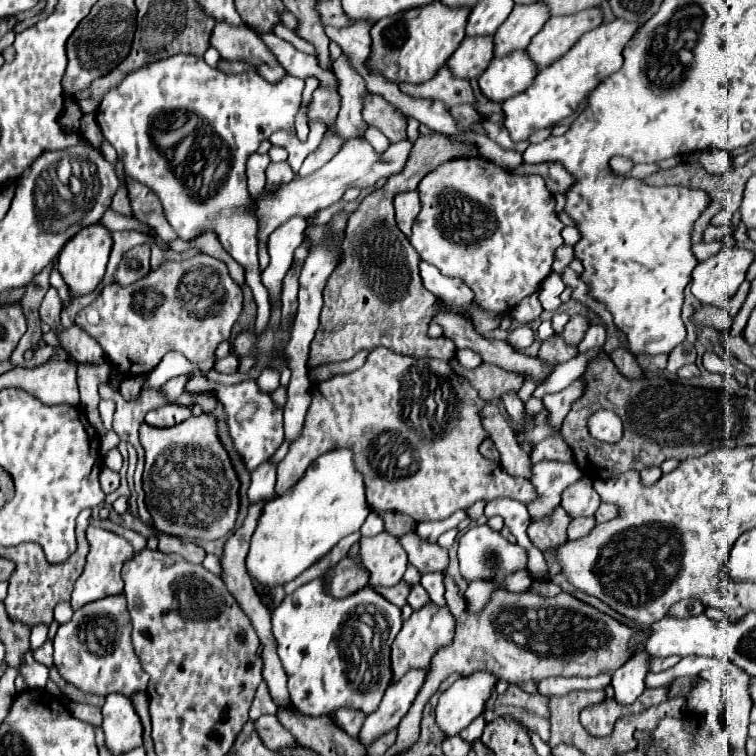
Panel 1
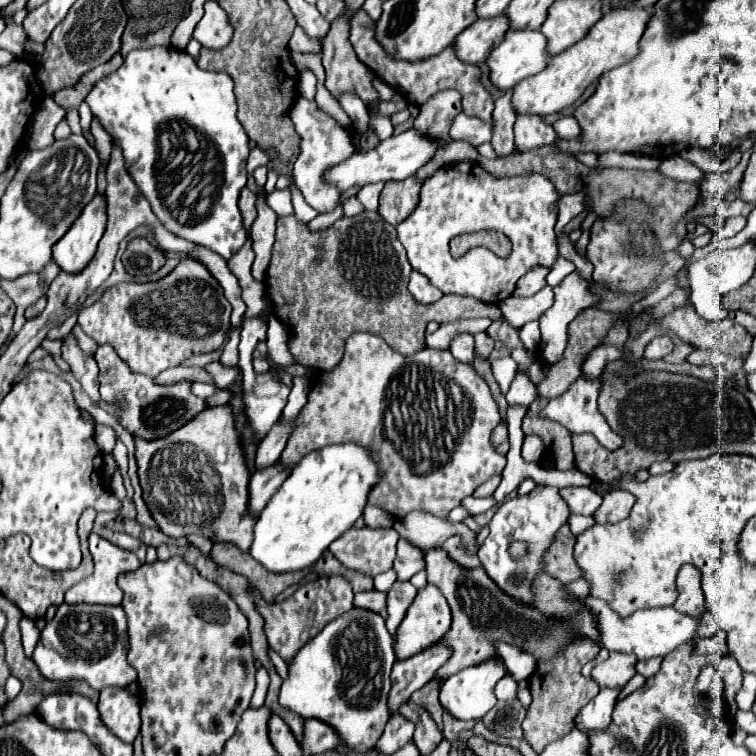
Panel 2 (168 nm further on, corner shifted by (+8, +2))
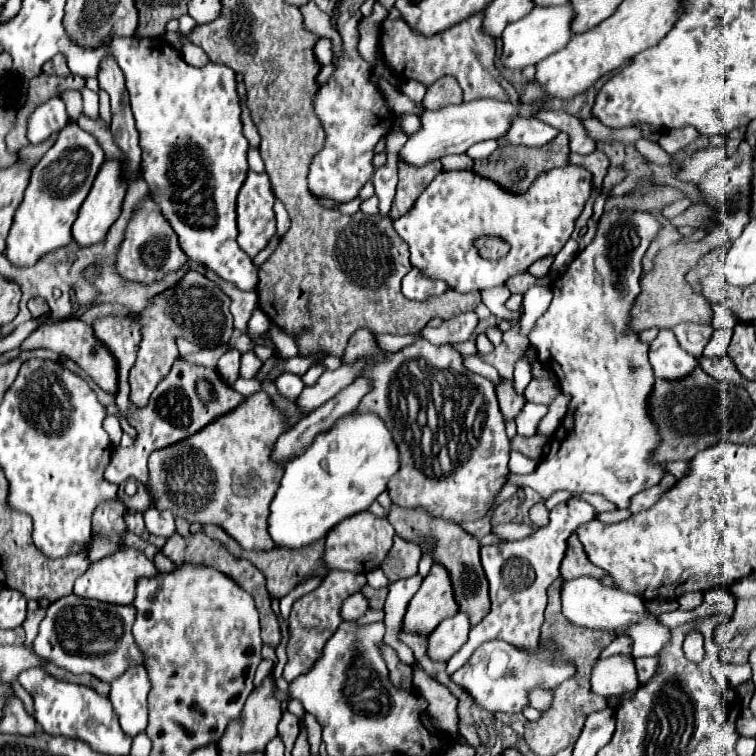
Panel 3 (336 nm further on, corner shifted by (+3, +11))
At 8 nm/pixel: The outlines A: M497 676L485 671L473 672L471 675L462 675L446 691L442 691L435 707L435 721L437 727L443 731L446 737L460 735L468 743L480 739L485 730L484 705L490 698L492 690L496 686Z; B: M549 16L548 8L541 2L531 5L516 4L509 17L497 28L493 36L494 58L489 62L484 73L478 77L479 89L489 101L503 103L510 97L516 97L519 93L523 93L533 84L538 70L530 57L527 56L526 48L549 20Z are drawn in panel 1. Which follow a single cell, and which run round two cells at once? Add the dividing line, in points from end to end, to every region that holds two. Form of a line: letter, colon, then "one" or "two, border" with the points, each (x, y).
A: two, border (483, 712), (471, 722), (461, 734)
B: two, border (525, 50), (514, 50), (494, 58)

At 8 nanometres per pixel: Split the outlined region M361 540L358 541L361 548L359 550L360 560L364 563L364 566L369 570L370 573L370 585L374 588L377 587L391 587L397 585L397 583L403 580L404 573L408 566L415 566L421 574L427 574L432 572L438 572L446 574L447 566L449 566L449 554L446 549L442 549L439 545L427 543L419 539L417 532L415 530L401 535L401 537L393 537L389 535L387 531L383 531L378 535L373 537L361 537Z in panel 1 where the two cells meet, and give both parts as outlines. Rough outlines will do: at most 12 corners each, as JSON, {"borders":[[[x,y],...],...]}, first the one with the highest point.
{"borders":[[[415,530],[398,538],[408,564],[421,574],[446,574],[449,554],[419,539]],[[383,531],[358,541],[370,585],[403,580],[408,555],[398,537]]]}

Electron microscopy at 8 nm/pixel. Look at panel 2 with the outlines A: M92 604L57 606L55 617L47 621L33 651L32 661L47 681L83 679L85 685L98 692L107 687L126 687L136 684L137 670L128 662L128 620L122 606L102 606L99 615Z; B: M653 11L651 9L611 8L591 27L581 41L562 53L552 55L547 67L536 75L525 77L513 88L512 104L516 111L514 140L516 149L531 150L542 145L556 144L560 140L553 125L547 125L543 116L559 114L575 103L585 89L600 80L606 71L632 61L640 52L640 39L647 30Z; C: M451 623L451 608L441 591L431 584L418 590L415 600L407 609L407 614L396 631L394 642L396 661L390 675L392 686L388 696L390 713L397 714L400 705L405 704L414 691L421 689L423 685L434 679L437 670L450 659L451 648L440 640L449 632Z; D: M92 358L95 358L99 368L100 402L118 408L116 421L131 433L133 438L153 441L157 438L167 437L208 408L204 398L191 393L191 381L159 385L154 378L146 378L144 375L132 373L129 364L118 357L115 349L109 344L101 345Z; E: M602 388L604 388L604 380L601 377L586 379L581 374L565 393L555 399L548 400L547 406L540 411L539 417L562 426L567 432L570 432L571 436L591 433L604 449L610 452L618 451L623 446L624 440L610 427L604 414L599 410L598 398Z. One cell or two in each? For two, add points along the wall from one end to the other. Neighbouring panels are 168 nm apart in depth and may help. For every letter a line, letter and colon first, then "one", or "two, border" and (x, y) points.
A: one
B: two, border (516, 113), (538, 114), (542, 118)
C: two, border (439, 641), (433, 642), (407, 658), (396, 660)
D: one
E: one

